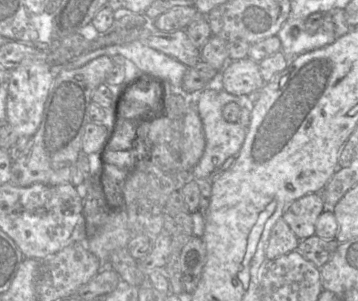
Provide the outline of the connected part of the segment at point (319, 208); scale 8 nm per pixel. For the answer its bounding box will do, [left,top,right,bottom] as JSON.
[282,193,324,240]

